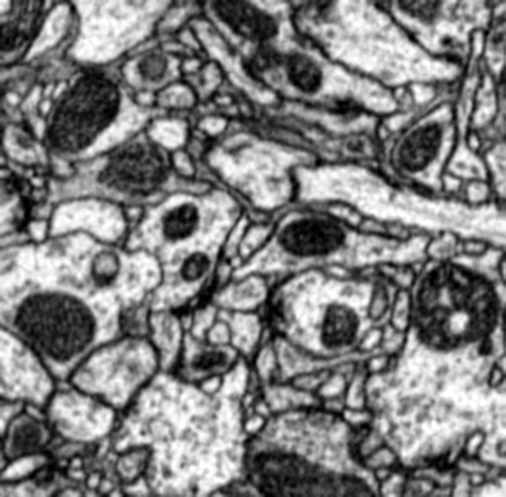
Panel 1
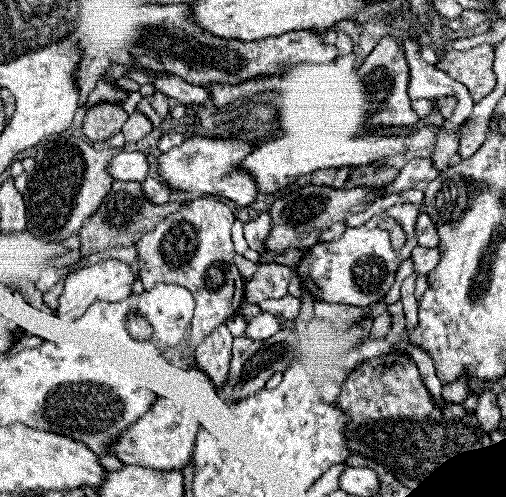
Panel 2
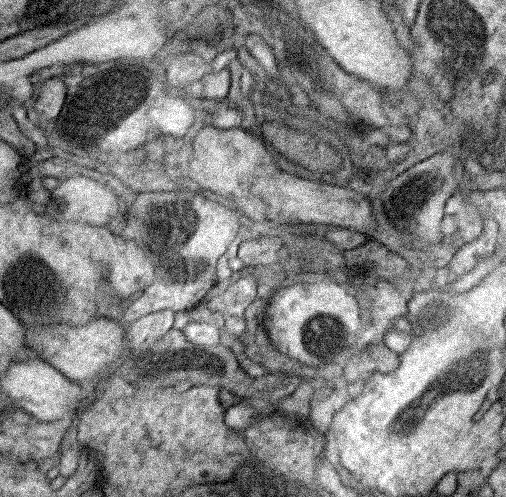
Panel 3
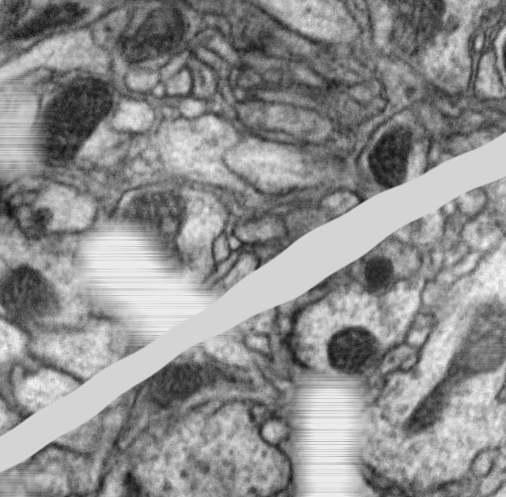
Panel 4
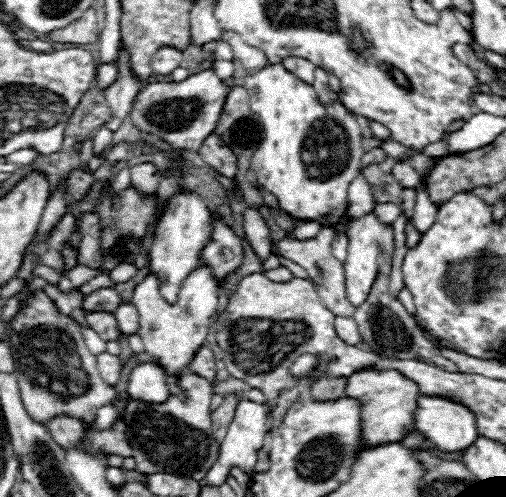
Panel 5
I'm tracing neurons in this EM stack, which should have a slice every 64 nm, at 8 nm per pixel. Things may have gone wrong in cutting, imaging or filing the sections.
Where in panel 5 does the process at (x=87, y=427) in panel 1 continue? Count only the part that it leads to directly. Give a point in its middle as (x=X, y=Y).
(x=448, y=421)

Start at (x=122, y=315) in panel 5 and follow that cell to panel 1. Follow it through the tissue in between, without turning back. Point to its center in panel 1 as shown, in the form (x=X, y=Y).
(x=215, y=126)

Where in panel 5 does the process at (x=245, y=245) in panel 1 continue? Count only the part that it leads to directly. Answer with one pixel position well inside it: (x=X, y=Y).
(x=259, y=238)

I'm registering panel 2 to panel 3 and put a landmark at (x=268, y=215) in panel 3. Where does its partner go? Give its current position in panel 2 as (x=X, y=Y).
(x=250, y=195)

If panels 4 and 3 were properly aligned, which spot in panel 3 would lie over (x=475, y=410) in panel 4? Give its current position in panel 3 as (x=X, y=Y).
(x=448, y=430)

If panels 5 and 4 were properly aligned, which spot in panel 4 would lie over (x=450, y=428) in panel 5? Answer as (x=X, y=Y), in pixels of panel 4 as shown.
(x=32, y=391)

